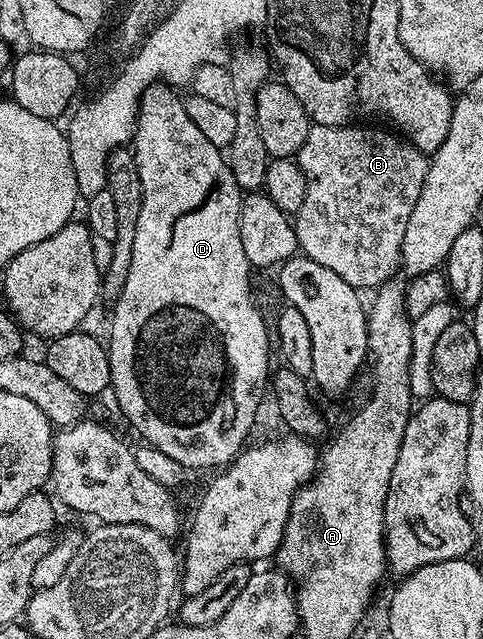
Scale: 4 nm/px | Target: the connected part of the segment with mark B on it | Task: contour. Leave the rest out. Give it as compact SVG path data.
M317 123L309 126L302 149L294 156L308 181L306 201L294 216L296 242L305 256L328 269L334 269L342 281L357 289L375 289L397 274L400 267L402 237L406 223L418 205L418 193L426 181L429 160L425 152L413 147L403 138L395 139L393 132L375 131L372 127L345 125L331 127Z

